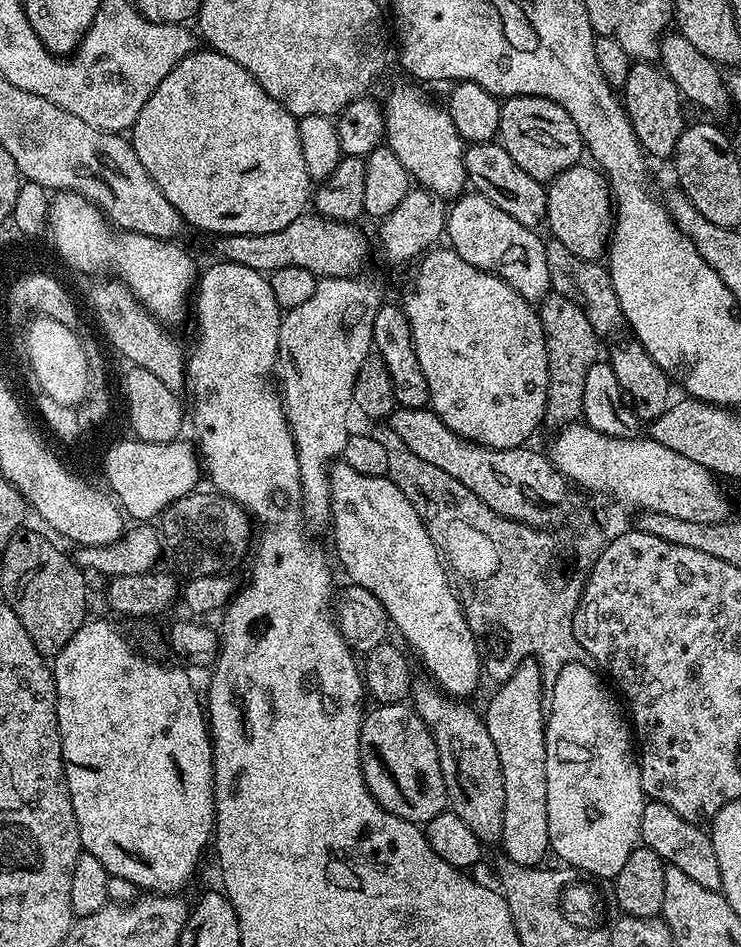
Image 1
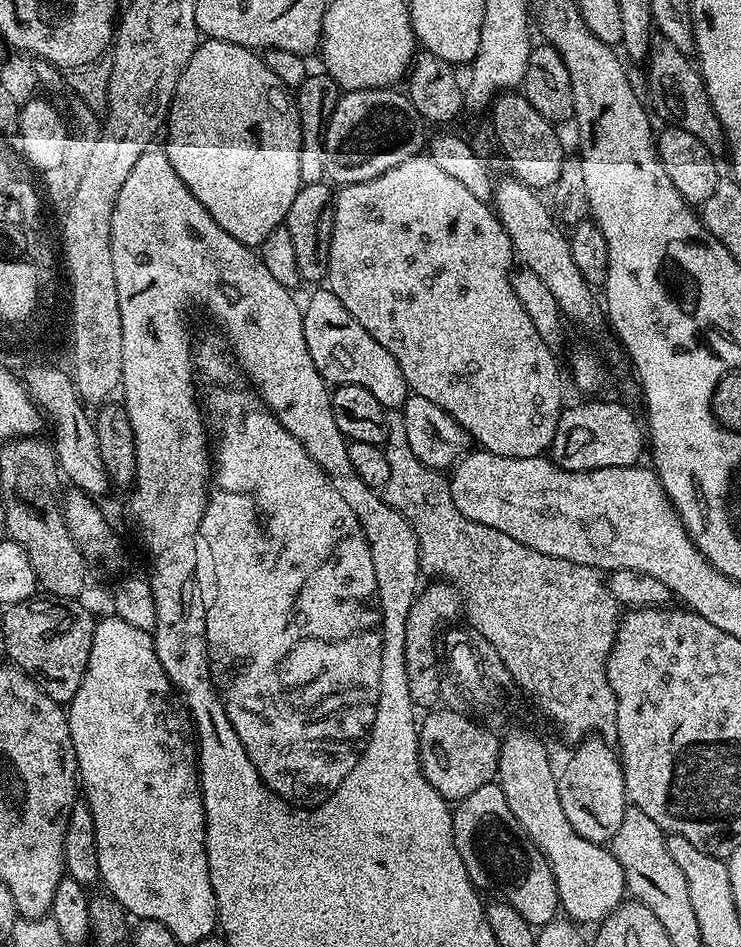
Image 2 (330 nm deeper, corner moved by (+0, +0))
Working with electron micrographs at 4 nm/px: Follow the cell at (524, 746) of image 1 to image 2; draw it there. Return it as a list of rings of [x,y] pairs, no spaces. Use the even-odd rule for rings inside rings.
[[[499,783],[478,786],[474,794],[455,805],[452,833],[458,854],[477,889],[489,888],[497,892],[500,895],[497,897],[514,906],[514,910],[518,910],[530,925],[543,926],[557,919],[561,907],[552,867],[522,830],[518,818],[510,814],[506,794],[502,794]]]

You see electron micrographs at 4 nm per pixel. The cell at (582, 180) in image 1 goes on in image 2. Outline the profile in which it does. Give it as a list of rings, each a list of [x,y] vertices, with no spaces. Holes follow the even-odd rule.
[[[519,91],[503,93],[496,97],[490,105],[490,123],[492,133],[496,136],[499,151],[504,151],[508,159],[511,175],[522,181],[527,188],[533,190],[551,189],[558,182],[558,174],[562,174],[562,162],[566,149],[560,145],[556,137],[553,121],[542,118],[534,106]]]

